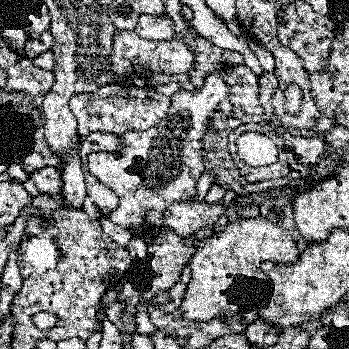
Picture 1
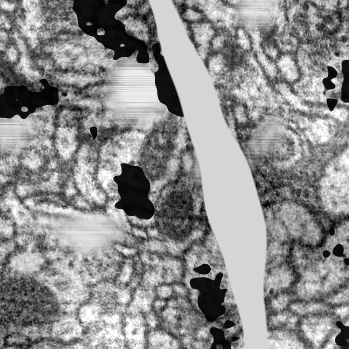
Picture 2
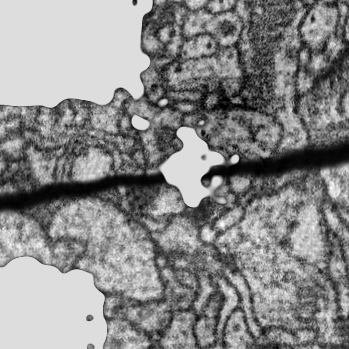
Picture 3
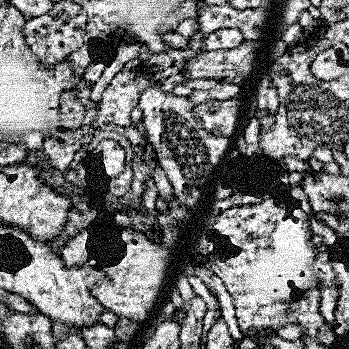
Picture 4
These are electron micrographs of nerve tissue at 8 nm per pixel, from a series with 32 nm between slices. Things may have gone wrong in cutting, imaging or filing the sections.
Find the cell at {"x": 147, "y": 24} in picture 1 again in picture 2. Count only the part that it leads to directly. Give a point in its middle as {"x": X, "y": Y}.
{"x": 137, "y": 28}

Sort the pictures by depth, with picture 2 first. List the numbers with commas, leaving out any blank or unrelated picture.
2, 4, 3, 1

